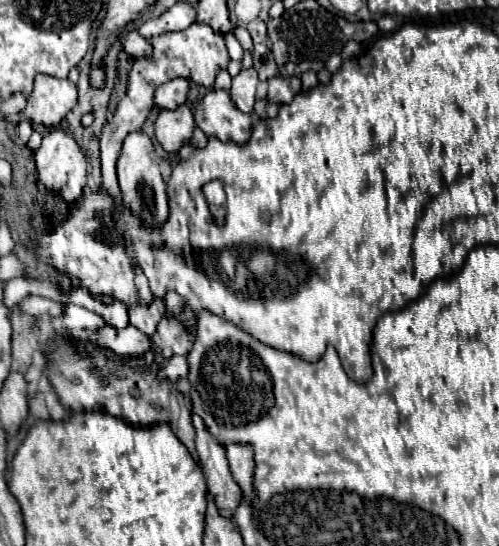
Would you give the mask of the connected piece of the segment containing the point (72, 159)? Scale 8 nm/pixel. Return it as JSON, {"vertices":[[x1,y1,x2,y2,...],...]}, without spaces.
{"vertices":[[53,129,43,137,43,143,35,153,35,165,37,165,37,177,45,185,45,189,59,193,67,203,81,199,87,181,87,159,81,153,77,141,63,129]]}

